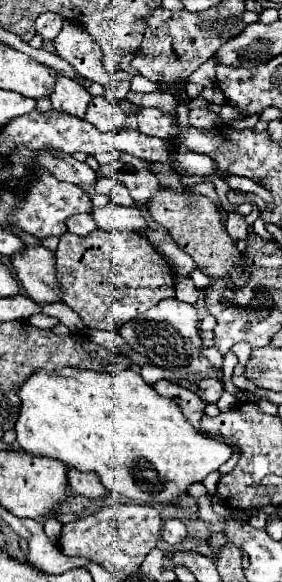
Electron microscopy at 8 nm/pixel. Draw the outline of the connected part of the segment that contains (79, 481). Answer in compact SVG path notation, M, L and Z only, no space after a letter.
M68 467L68 485L72 491L76 491L78 495L84 495L84 497L104 497L108 491L106 487L102 487L102 483L98 483L96 475L94 473L78 473L78 469L72 469Z

